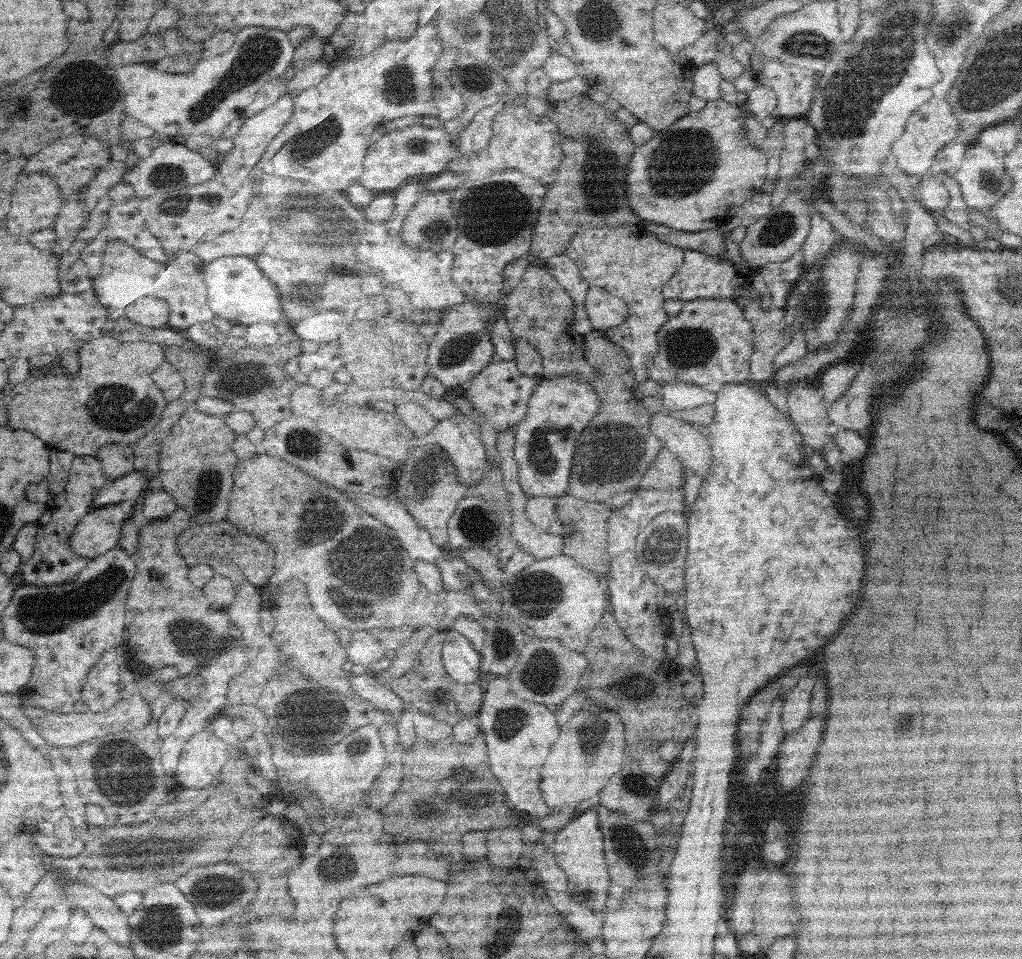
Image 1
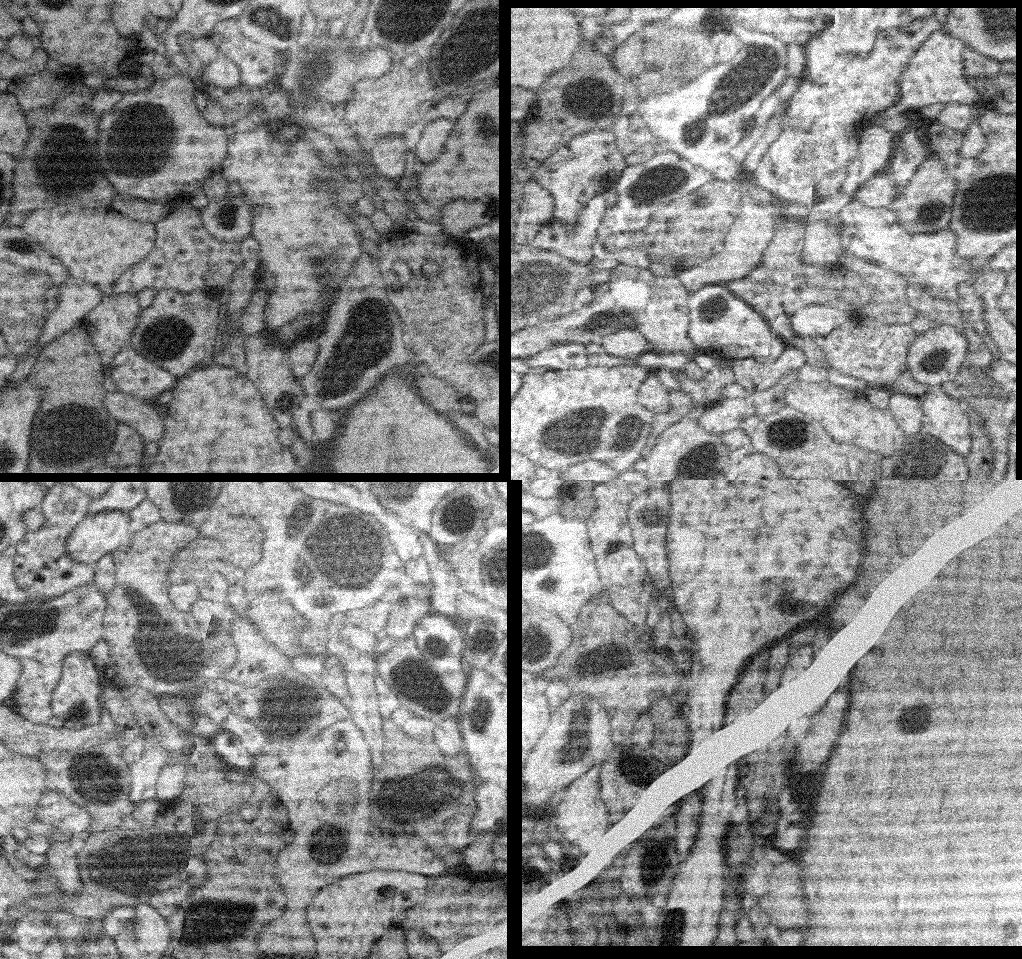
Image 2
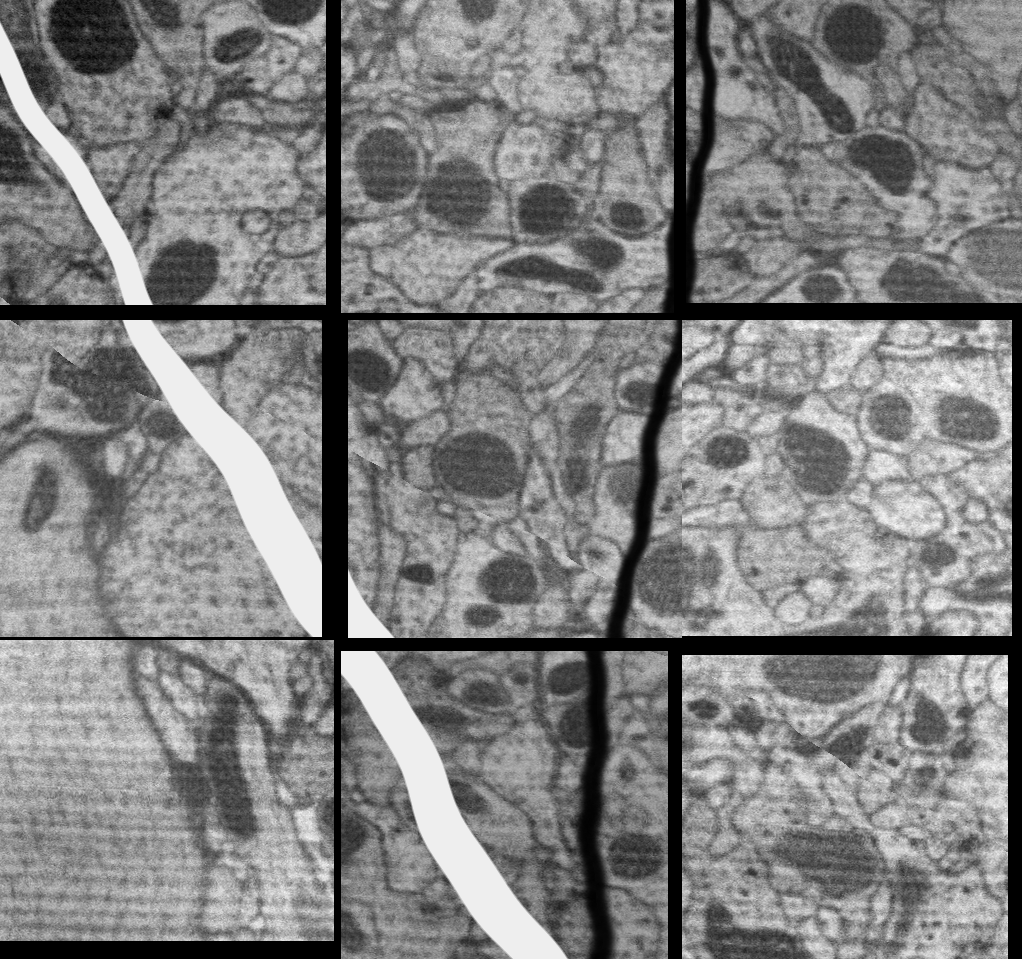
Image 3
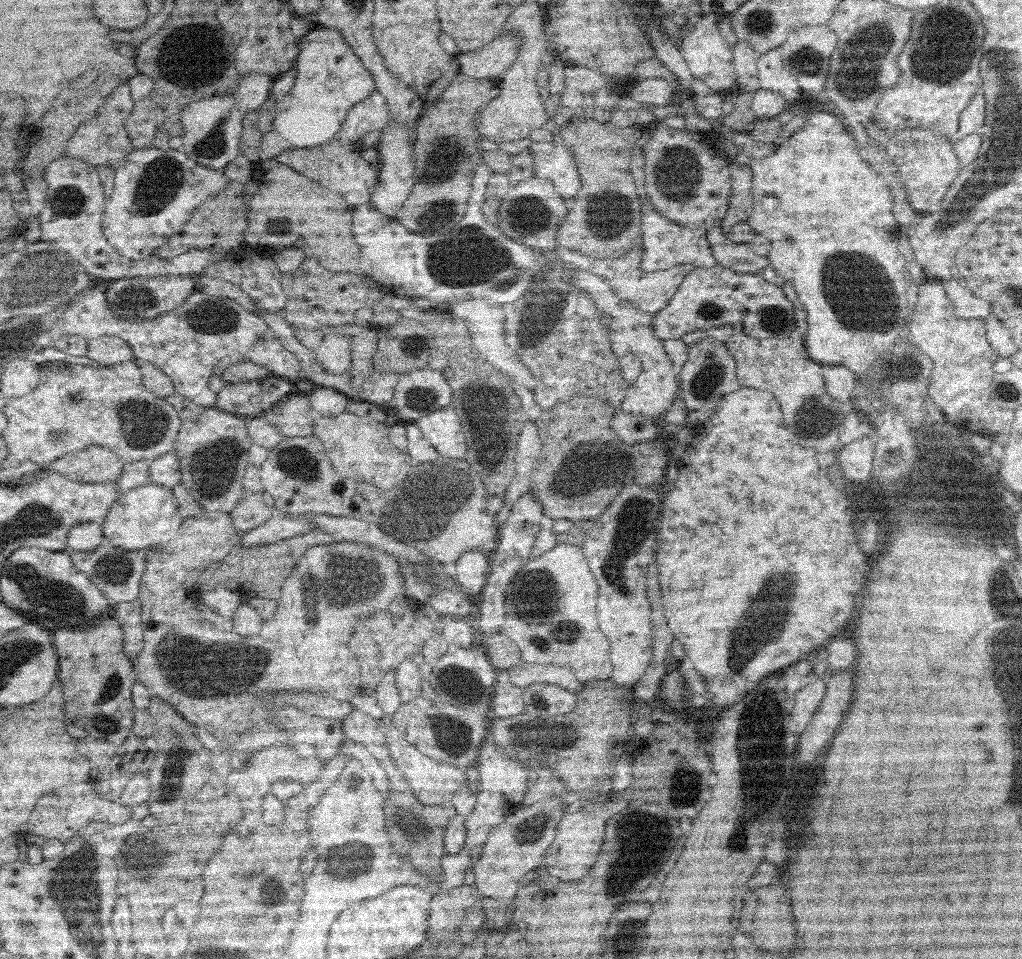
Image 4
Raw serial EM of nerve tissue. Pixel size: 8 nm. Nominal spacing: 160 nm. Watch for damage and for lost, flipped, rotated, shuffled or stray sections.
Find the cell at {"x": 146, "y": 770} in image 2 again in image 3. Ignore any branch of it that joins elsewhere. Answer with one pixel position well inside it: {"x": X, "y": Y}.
{"x": 938, "y": 915}

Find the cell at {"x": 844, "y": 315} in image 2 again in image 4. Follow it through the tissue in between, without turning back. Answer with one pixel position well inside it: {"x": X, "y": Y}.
{"x": 334, "y": 354}

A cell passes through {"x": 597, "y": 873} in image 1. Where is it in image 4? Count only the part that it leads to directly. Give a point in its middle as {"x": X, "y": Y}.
{"x": 579, "y": 836}

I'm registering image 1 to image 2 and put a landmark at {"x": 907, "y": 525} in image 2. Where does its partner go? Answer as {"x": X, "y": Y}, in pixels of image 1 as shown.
{"x": 912, "y": 556}

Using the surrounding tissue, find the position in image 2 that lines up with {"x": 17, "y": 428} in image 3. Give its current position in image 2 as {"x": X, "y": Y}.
{"x": 427, "y": 399}

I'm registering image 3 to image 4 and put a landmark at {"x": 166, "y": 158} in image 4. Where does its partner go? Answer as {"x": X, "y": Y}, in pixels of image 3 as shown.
{"x": 876, "y": 140}

